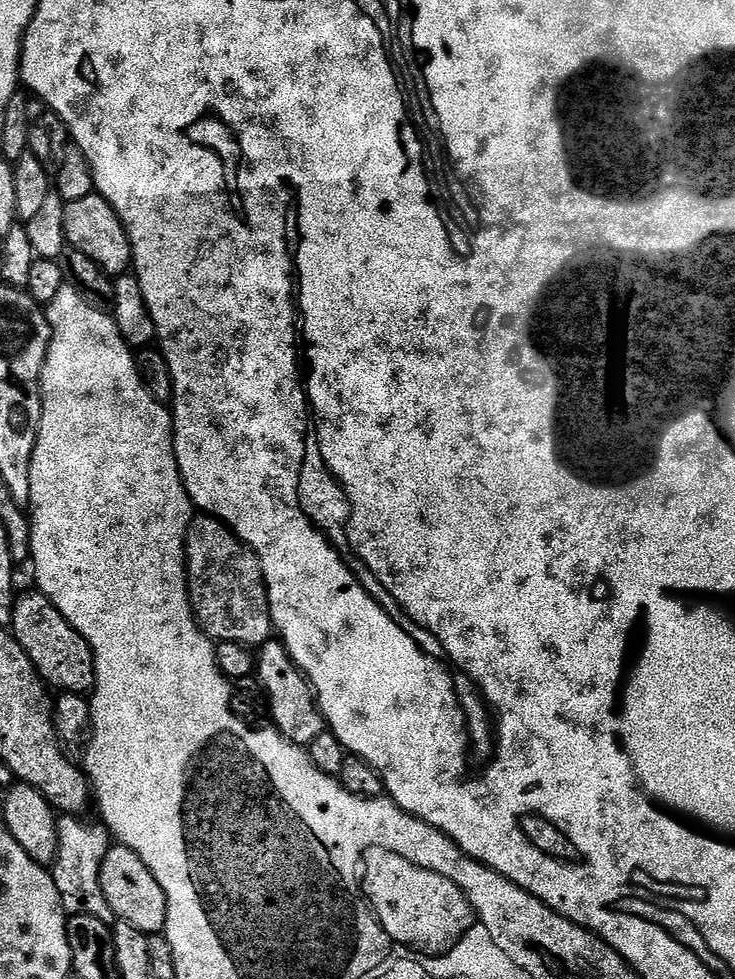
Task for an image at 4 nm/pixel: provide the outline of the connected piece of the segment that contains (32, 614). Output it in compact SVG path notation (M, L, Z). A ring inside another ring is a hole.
M39 590L31 591L21 591L13 603L10 625L12 635L22 646L22 650L26 650L37 674L49 689L91 693L96 687L96 671L86 638L82 638L82 634L78 634L78 630L74 630L70 622L66 622L66 618L62 618L62 614L50 602L50 598L46 598Z

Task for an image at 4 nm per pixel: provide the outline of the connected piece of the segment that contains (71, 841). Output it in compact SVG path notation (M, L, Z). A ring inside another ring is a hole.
M72 814L57 819L58 852L51 873L62 898L64 911L68 915L96 917L110 926L116 919L102 892L100 864L112 846L112 840L107 828L101 823L95 823L82 822Z

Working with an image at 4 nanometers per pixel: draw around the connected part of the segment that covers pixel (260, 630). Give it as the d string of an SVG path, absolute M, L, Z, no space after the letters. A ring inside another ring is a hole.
M207 514L193 515L188 537L186 538L186 546L184 547L184 565L188 567L188 600L192 603L192 612L196 616L196 623L199 624L200 629L208 635L209 640L213 642L238 642L239 644L246 644L249 648L256 650L259 649L259 644L266 643L270 638L273 639L274 629L272 627L272 615L270 614L270 602L268 601L268 587L264 581L260 560L248 544L243 544L243 542L239 540L224 523L217 520L215 516L209 516Z

